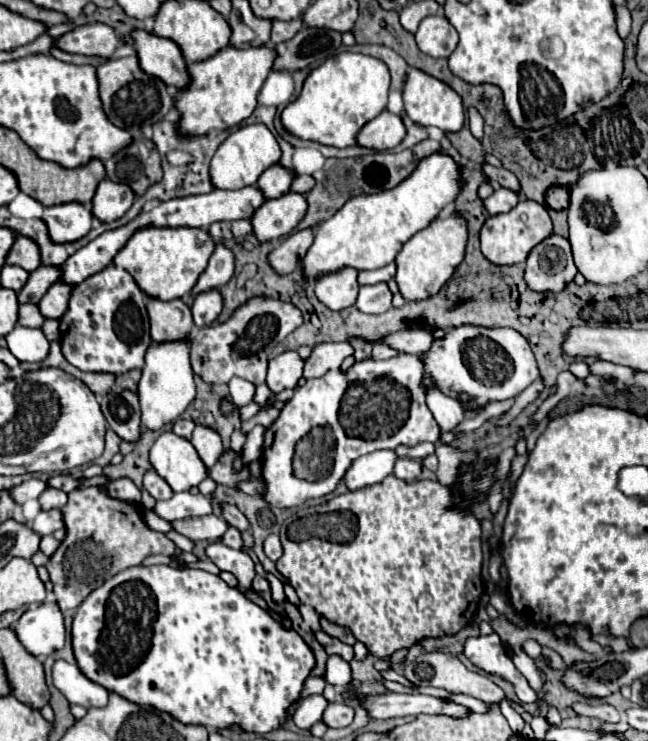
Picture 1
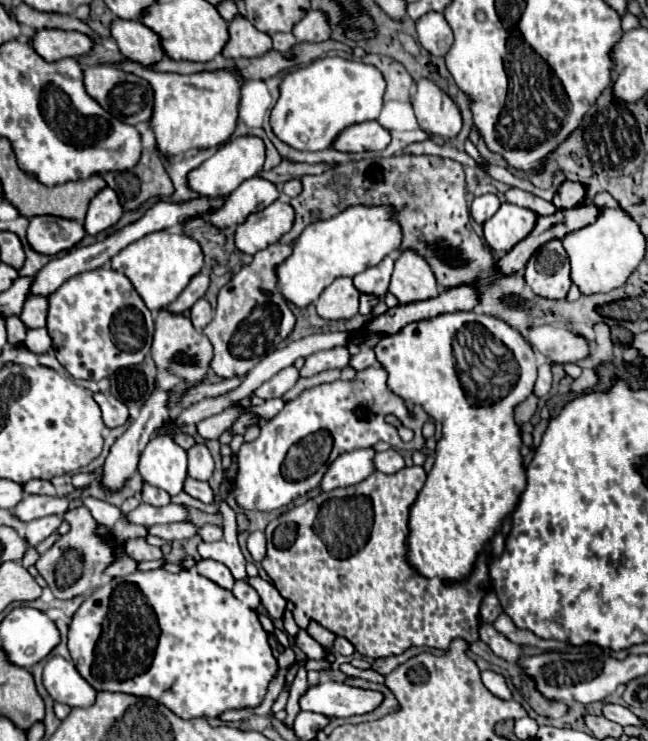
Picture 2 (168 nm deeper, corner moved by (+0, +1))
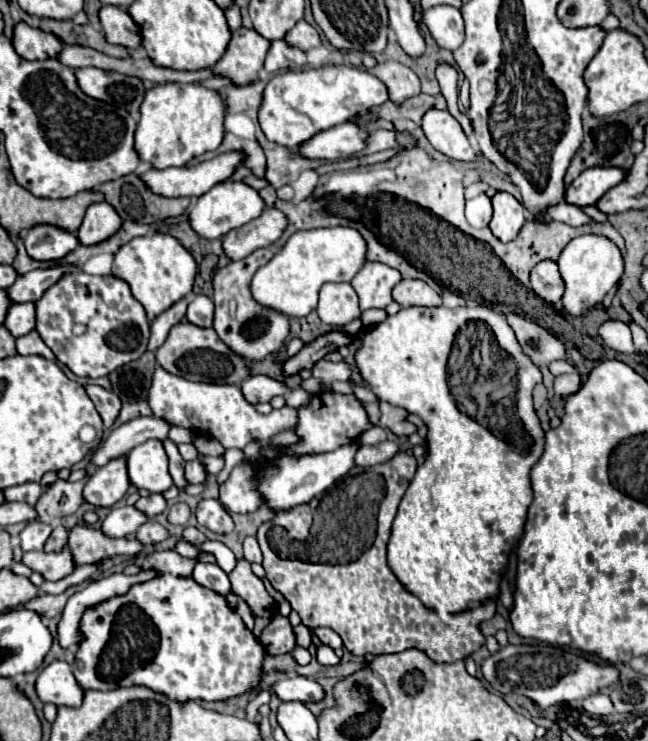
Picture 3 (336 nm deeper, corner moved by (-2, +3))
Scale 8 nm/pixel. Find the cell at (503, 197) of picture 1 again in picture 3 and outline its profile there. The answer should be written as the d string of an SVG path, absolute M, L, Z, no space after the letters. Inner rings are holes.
M479 194L477 198L467 202L465 216L467 216L467 222L471 226L485 228L491 220L491 214L493 214L493 208L491 208L491 198L487 194Z

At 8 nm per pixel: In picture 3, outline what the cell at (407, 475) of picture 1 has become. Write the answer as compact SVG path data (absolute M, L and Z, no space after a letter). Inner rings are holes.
M389 440L379 442L375 446L361 446L357 456L355 456L355 464L361 468L383 464L383 462L391 460L397 452L399 452L399 446L395 442L389 442Z

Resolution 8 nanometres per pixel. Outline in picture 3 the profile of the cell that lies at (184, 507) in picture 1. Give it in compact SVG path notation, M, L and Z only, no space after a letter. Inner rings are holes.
M123 506L123 508L115 508L109 512L101 530L111 538L125 538L127 534L135 532L141 524L149 520L153 518L149 518L145 512L137 510L135 506Z

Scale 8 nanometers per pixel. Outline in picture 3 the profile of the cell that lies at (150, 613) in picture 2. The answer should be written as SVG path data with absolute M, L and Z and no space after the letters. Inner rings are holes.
M157 576L153 580L141 582L141 584L133 584L129 588L127 594L123 596L115 596L109 600L99 602L99 606L91 606L85 610L81 624L79 624L79 632L81 632L81 642L77 646L75 652L75 664L73 664L73 674L79 682L79 686L83 690L115 690L117 686L147 686L151 690L155 690L157 694L163 694L175 702L189 702L189 700L205 700L205 702L223 702L241 694L247 694L251 690L255 690L261 684L263 678L263 660L265 660L265 650L261 646L261 642L257 640L257 636L243 624L241 616L237 614L237 610L233 610L227 604L227 598L223 594L215 594L215 590L207 590L205 586L199 586L193 578L183 578L183 576Z

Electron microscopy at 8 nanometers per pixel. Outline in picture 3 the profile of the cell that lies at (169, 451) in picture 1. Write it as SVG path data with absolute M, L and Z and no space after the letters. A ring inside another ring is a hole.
M147 440L135 446L127 454L127 470L131 482L147 492L165 492L173 486L161 440Z

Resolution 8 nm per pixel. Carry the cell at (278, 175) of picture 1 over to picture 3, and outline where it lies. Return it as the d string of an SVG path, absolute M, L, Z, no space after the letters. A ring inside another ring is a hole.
M221 182L213 186L207 194L199 196L197 204L189 208L189 224L201 238L223 238L229 230L239 228L255 218L265 210L265 202L255 188L245 182Z

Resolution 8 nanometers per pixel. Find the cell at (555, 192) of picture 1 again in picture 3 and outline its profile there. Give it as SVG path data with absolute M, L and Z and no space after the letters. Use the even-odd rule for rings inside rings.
M587 168L565 190L565 202L575 206L595 204L609 188L625 178L621 168Z

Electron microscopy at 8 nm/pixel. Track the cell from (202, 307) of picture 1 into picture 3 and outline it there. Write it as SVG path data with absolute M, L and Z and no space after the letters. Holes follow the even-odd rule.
M193 296L187 308L187 316L185 316L191 324L201 326L201 328L209 328L213 324L213 302L207 296Z

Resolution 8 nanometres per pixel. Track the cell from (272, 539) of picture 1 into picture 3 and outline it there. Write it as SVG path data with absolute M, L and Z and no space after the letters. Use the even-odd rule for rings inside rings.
M247 536L243 542L243 552L245 552L245 560L247 562L261 562L261 550L259 550L259 542L255 536Z

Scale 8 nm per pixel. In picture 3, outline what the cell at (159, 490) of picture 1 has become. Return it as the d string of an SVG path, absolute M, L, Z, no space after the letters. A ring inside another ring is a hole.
M147 494L135 502L135 508L145 512L147 516L157 516L167 508L167 500L163 498L163 494Z

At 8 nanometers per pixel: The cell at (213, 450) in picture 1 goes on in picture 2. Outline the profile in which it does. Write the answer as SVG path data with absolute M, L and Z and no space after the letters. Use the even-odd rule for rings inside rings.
M195 444L191 450L187 450L187 460L189 460L189 466L187 466L187 474L195 480L209 480L211 474L213 474L213 458L207 450L207 446L203 444Z

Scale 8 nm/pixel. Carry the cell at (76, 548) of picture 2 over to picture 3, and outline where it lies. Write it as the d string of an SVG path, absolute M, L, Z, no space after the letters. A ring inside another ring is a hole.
M63 546L59 552L25 552L23 564L39 572L45 580L51 580L51 582L57 582L69 576L77 568L69 546Z

